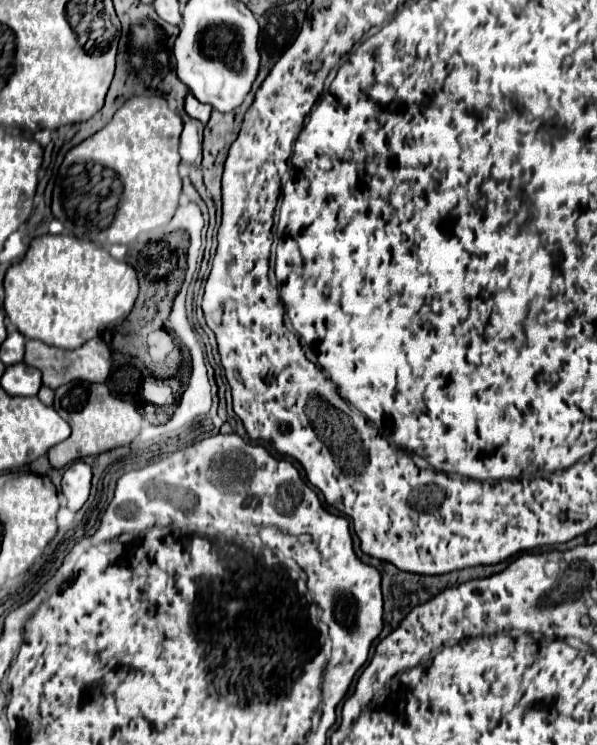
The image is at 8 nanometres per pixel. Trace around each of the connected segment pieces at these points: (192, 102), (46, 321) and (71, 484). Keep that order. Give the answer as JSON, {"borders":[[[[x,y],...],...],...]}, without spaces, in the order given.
{"borders":[[[[192,94],[186,96],[186,114],[188,114],[190,118],[196,118],[196,120],[200,120],[200,122],[206,124],[208,118],[210,118],[210,112],[212,112],[212,106],[210,106],[210,104],[198,102]]],[[[46,234],[34,238],[24,258],[8,268],[4,290],[6,316],[26,338],[74,350],[130,314],[138,296],[138,278],[130,264],[114,260],[92,242]]],[[[76,460],[62,478],[62,494],[68,500],[68,510],[76,512],[82,508],[82,504],[88,500],[90,494],[90,480],[92,480],[92,470],[90,464]]]]}

